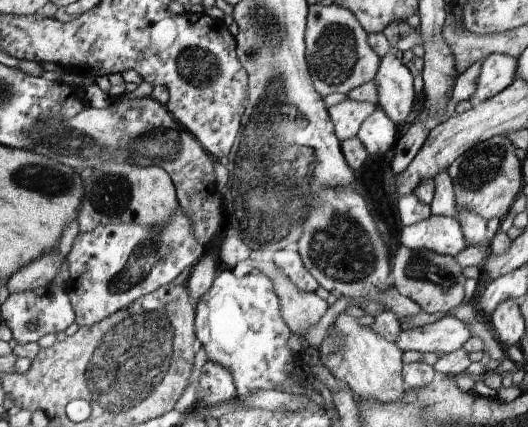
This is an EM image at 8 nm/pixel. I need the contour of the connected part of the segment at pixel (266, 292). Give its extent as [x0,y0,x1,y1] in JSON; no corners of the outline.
[197,266,298,399]

